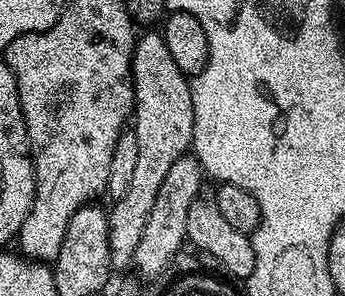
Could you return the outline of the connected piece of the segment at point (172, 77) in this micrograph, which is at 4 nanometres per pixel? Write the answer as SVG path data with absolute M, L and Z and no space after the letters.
M149 29L146 35L138 34L133 44L133 106L135 108L135 130L137 140L139 141L139 157L135 164L135 170L131 176L131 182L127 188L127 193L123 193L121 199L116 200L108 208L109 217L109 244L111 245L111 265L114 269L120 267L129 267L135 257L135 249L139 249L139 237L143 237L143 229L147 229L147 217L151 217L151 205L155 205L155 197L159 197L159 185L163 185L163 177L167 177L167 169L171 169L171 165L175 165L175 161L179 161L181 155L186 154L193 145L193 122L195 121L195 113L193 112L193 102L191 101L191 83L184 73L179 69L179 65L175 65L175 60L171 58L171 53L165 44L165 36L160 30Z

